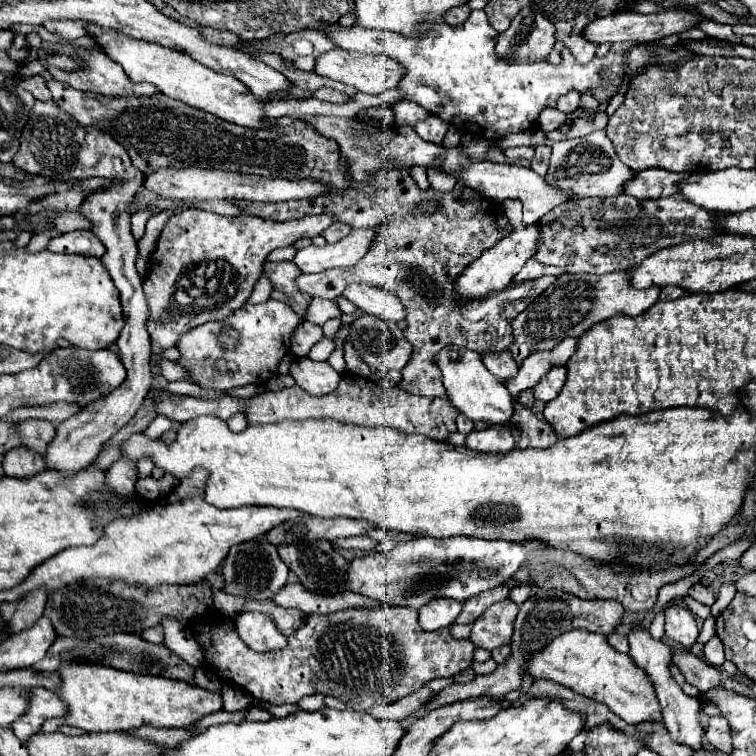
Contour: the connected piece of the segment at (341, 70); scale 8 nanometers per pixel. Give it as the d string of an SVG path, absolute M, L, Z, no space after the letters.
M334 48L334 50L318 56L316 74L344 82L366 94L382 94L386 90L396 88L398 82L402 80L402 74L406 74L406 70L402 70L402 66L398 66L398 62L394 62L392 58L386 58L386 56L368 56L368 54L360 54L360 52L346 52L346 50Z

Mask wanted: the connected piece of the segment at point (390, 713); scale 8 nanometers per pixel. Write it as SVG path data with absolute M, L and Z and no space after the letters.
M422 688L394 704L388 706L374 706L372 710L368 710L372 716L376 718L388 718L388 720L406 720L412 718L414 712L418 712L430 698L434 698L434 692L430 688Z

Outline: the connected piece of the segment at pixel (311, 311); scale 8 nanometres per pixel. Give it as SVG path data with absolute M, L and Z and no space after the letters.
M314 298L312 304L308 306L306 320L314 324L324 324L328 318L342 318L342 312L334 300L324 300L324 298Z

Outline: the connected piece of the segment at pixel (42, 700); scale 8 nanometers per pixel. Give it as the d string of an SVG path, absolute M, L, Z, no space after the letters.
M32 688L30 708L22 718L18 718L12 724L12 730L20 738L20 742L26 744L26 738L30 738L30 734L36 734L38 728L48 718L64 718L64 716L66 704L56 694L50 694L50 690L46 688Z

